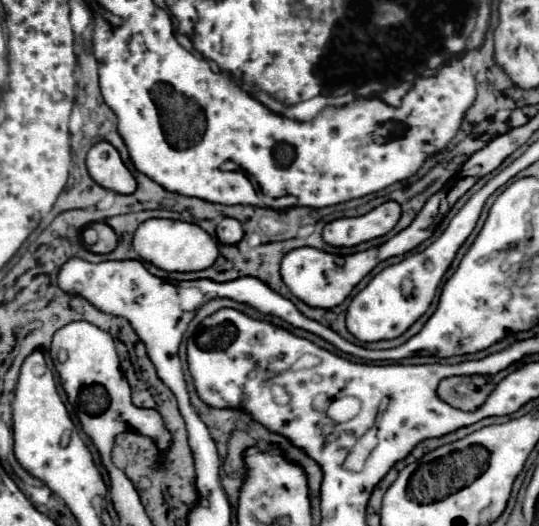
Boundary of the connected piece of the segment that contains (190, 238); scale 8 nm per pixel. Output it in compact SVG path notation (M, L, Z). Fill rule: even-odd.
M147 219L133 235L133 249L139 257L163 271L201 271L215 263L219 256L218 242L199 225L171 219Z

